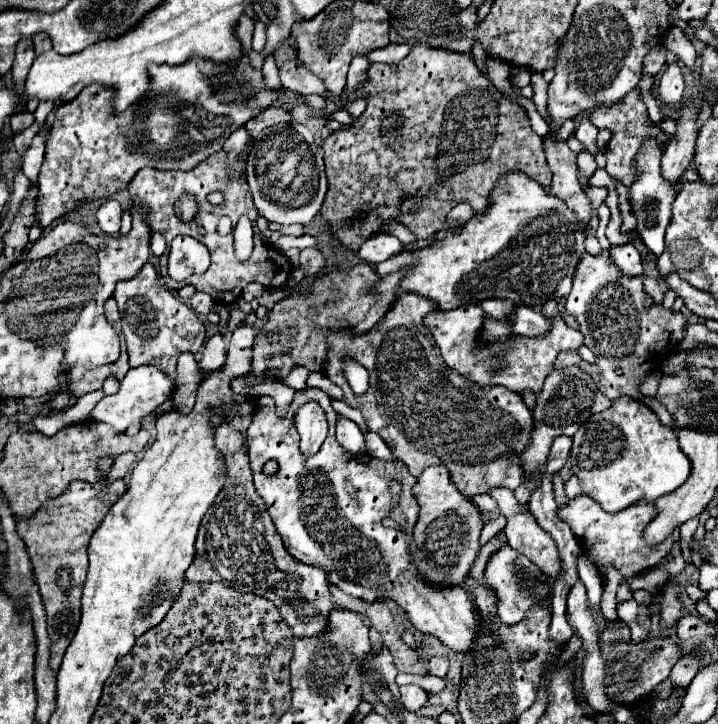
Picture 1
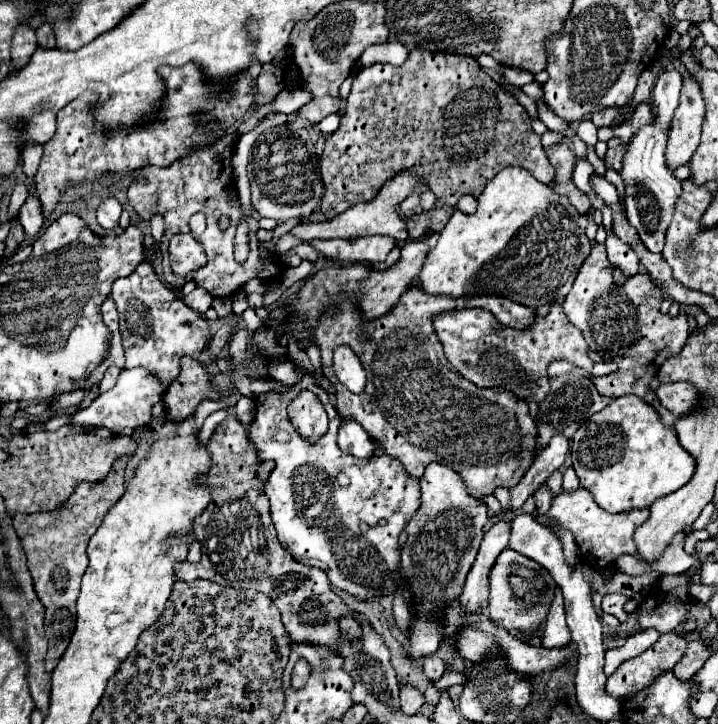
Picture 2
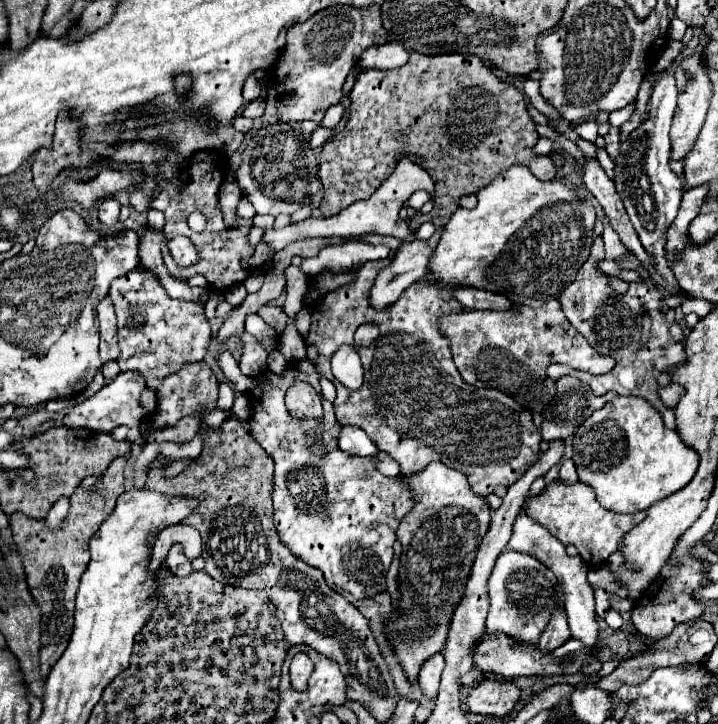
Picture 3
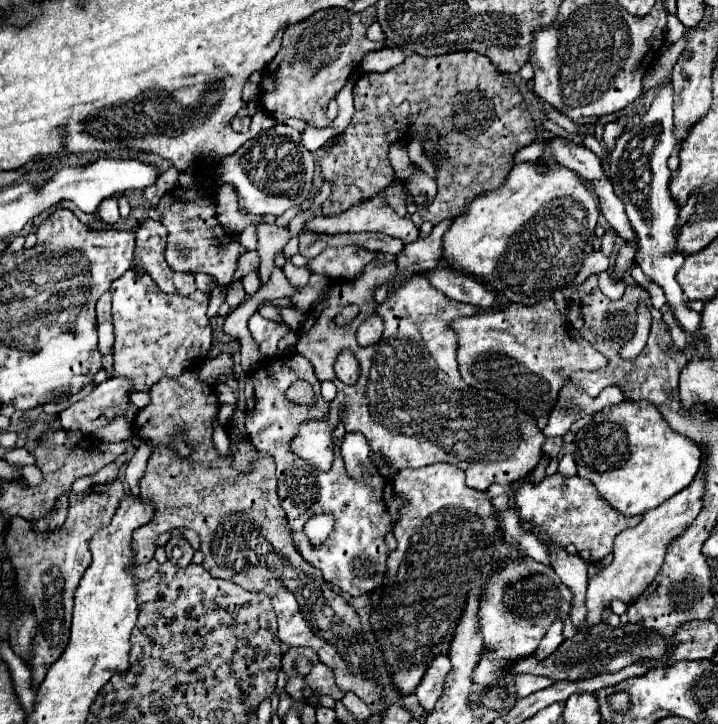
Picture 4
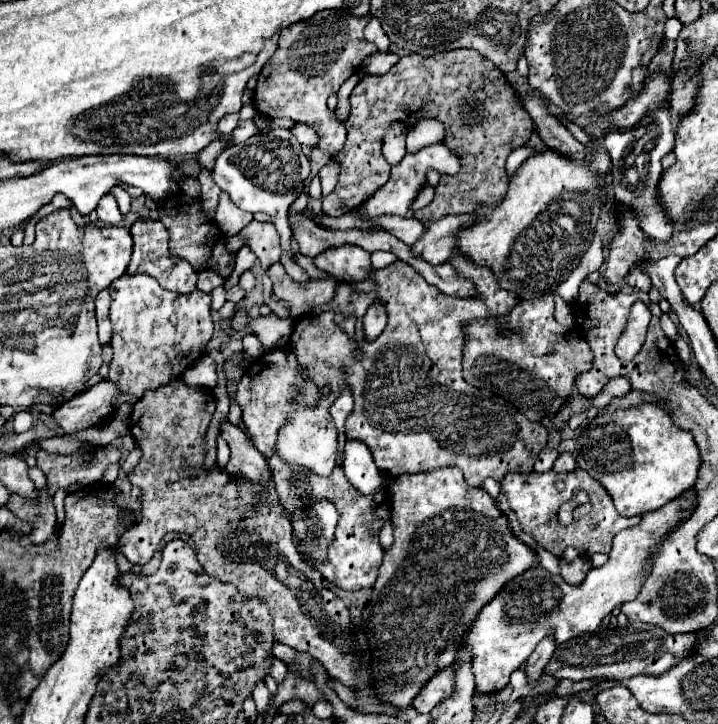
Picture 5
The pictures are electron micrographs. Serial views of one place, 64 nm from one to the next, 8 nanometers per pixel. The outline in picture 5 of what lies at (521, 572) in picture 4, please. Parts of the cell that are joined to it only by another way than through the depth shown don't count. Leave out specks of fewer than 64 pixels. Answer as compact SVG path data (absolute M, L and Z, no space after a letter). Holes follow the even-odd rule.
M672 502L660 510L646 512L638 526L626 528L614 536L614 548L608 554L608 562L600 568L592 568L578 586L566 584L560 576L550 574L542 566L530 568L522 576L510 580L504 590L482 608L462 646L462 652L472 654L476 690L484 694L502 690L508 684L510 674L522 666L542 638L554 636L560 646L578 634L594 632L614 606L634 600L640 590L640 580L644 580L644 572L648 572L648 560L652 558L648 556L648 548L652 548L656 536L670 532L668 524L672 524L672 520L676 520L676 504Z

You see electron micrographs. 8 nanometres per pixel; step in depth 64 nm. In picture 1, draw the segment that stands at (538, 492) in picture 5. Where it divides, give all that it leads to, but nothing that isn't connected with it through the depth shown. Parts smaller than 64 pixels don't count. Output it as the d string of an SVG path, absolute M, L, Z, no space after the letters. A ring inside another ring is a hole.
M580 494L572 500L568 500L562 508L558 508L558 516L560 520L564 520L572 532L576 534L578 540L582 540L582 548L584 548L584 556L594 562L600 570L600 574L604 576L604 592L602 592L602 612L604 612L604 618L614 622L618 616L616 616L616 588L618 584L622 582L624 576L634 576L638 572L644 572L644 570L650 570L654 568L654 564L658 564L666 552L670 550L672 542L678 540L678 532L672 534L664 544L656 546L656 548L648 548L642 540L642 532L646 528L646 524L654 518L656 514L656 508L652 502L640 502L640 504L634 504L622 512L616 512L616 514L608 514L604 512L596 500L592 500L590 496L586 494Z

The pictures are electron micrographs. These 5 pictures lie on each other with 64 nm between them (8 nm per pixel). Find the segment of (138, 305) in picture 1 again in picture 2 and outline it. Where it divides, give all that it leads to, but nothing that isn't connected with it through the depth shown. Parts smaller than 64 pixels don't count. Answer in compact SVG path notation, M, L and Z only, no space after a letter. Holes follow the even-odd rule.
M142 262L130 276L118 278L112 284L110 296L114 298L120 314L120 334L126 356L124 368L144 368L152 372L166 388L178 376L180 360L184 356L194 360L202 356L210 340L208 320L172 296L170 288L162 284L150 262Z

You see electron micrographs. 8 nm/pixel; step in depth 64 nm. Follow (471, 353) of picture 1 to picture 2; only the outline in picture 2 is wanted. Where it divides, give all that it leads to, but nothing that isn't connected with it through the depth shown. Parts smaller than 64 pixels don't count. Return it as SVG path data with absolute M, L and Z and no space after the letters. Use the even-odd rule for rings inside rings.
M558 302L550 304L544 316L534 314L534 322L524 330L508 328L498 322L492 312L478 308L450 310L434 316L434 330L444 346L450 364L478 388L504 388L524 402L542 404L550 392L550 380L546 368L552 360L568 360L570 364L590 372L592 376L604 376L614 372L612 362L592 362L588 356L588 344L584 336L568 322Z

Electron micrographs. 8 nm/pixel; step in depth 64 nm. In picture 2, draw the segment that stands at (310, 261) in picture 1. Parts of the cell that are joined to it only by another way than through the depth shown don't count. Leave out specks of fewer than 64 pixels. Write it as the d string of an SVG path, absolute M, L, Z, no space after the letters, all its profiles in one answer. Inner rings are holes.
M304 242L304 244L298 244L298 246L294 246L292 248L294 250L294 254L298 254L302 260L318 260L318 252L316 252L316 248L312 246L312 244L308 244L308 242Z

